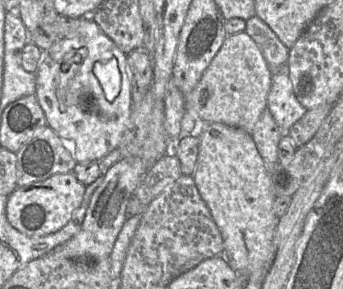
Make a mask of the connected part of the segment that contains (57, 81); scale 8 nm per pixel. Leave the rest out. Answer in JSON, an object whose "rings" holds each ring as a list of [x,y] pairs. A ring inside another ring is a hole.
{"rings":[[[90,16],[81,18],[83,20],[75,33],[61,38],[49,49],[42,51],[42,57],[35,72],[35,96],[46,116],[47,126],[58,134],[77,163],[97,161],[112,150],[118,149],[132,108],[131,88],[126,64],[127,54],[103,33]],[[82,47],[87,49],[87,56],[80,64],[72,63],[70,68],[63,72],[61,64],[72,59],[71,56],[64,57],[65,54]]]}

